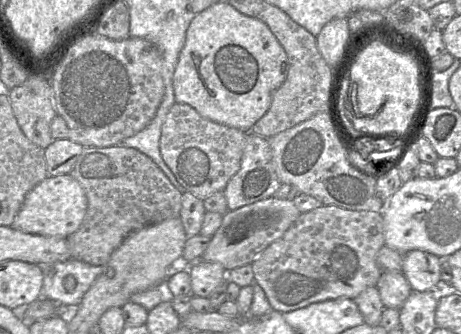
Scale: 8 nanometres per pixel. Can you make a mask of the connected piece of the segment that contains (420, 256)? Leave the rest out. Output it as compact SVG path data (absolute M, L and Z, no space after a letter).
M410 250L403 254L402 273L412 290L425 292L441 286L440 258L422 250Z

